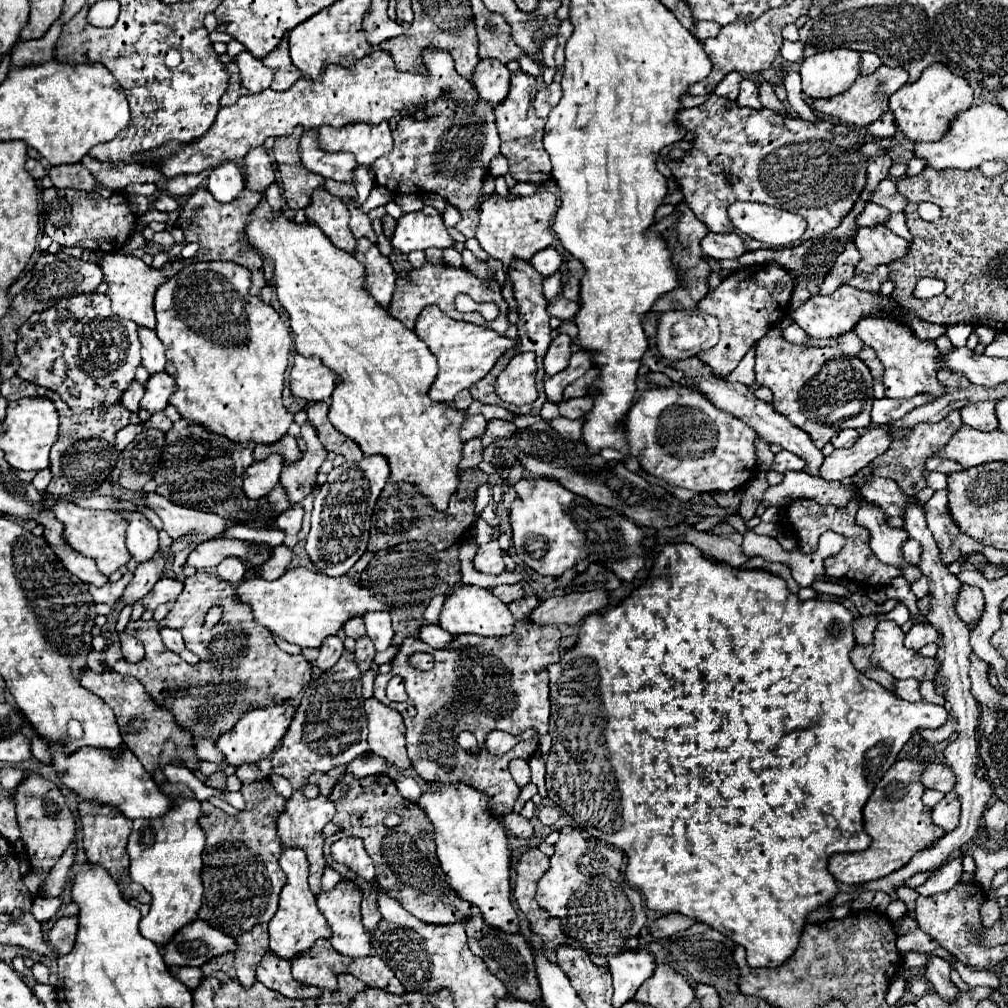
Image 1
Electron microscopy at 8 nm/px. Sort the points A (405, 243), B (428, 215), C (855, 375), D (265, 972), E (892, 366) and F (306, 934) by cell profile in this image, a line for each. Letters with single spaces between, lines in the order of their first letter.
A B
C
D
E
F

